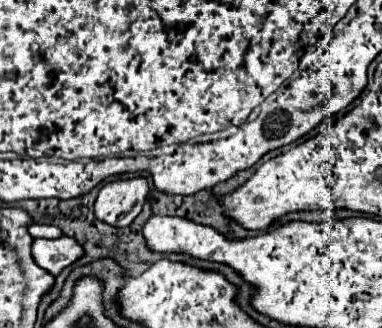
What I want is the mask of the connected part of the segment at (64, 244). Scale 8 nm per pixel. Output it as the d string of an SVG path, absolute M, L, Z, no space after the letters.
M62 236L58 240L34 240L32 244L34 260L40 268L58 276L66 266L74 264L84 256L84 248L70 236Z

